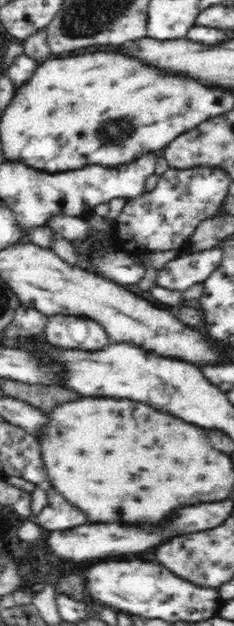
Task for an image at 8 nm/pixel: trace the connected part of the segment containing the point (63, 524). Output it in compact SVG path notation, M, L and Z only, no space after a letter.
M49 487L48 498L49 503L39 513L29 515L45 532L71 529L86 523L85 513Z

